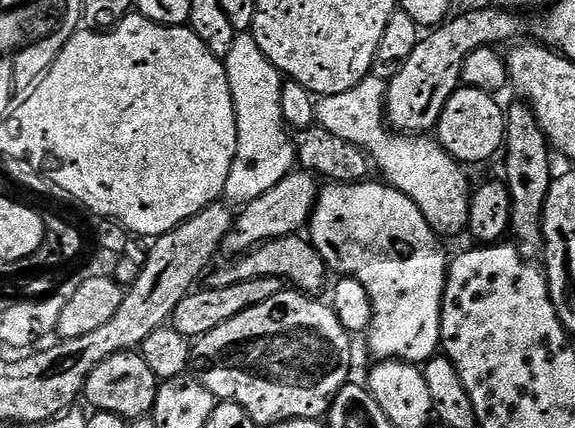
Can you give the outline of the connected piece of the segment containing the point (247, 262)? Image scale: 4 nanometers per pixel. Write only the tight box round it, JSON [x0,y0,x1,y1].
[206,233,330,293]

